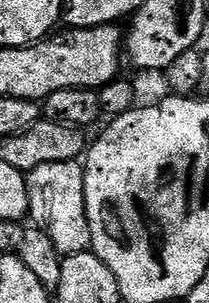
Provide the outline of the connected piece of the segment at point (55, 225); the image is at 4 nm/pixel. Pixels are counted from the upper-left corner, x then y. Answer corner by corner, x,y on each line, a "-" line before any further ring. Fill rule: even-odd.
79,161
62,164
42,164
42,168
27,171
28,213
35,229
50,236
54,248
62,256
85,253
92,245
90,224
86,216
84,168

